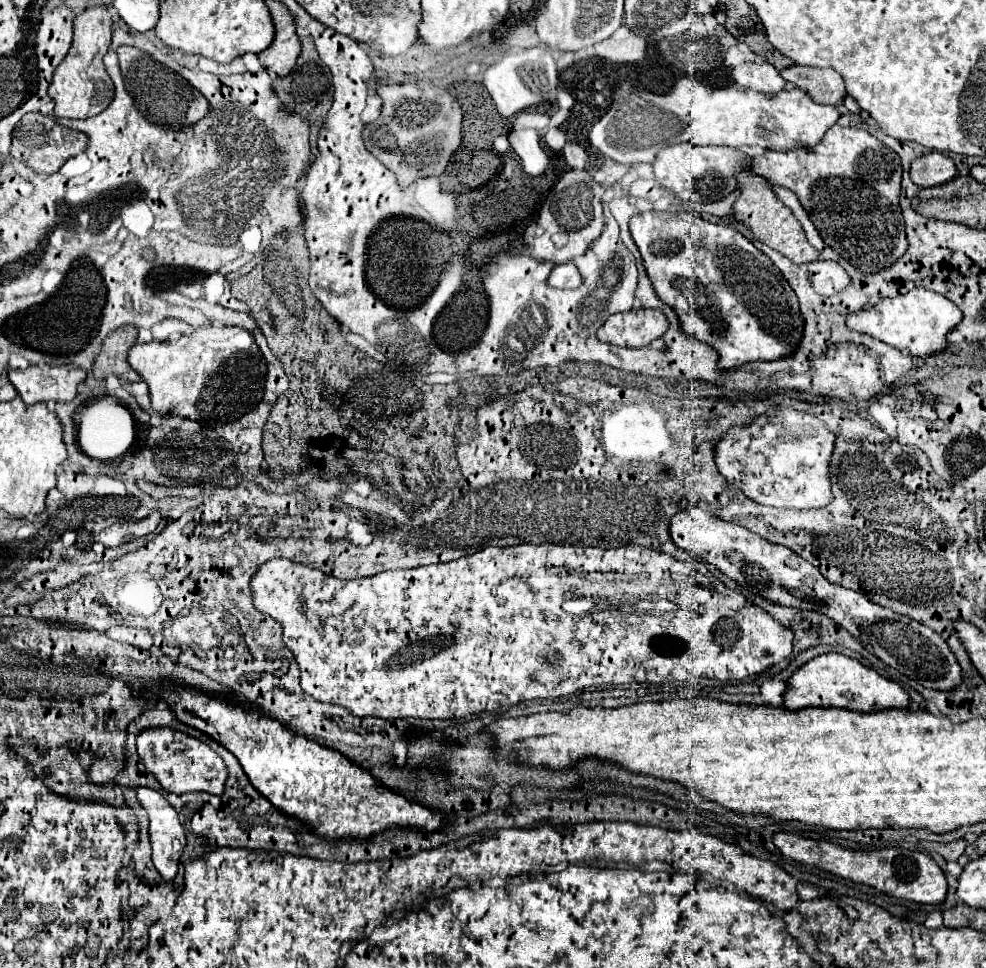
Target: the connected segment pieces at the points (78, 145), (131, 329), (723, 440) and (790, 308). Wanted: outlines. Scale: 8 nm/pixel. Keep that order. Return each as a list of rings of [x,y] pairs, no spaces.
[[[30,112],[30,114],[22,116],[22,120],[14,128],[14,132],[12,132],[12,150],[10,152],[16,160],[24,162],[34,172],[54,174],[54,172],[60,170],[60,166],[68,158],[78,156],[84,148],[86,148],[86,134],[68,130],[68,128],[56,124],[56,120],[52,120],[50,116],[42,116],[40,112]]]
[[[132,324],[120,326],[118,330],[110,332],[104,338],[102,352],[98,354],[98,358],[94,362],[94,378],[100,380],[100,378],[114,374],[126,382],[140,380],[140,376],[126,362],[126,354],[134,346],[136,336],[138,336],[138,328]]]
[[[782,404],[770,406],[764,414],[756,416],[752,424],[730,426],[712,444],[714,444],[714,462],[718,472],[722,472],[728,484],[742,490],[744,496],[748,496],[756,504],[774,506],[774,508],[810,510],[810,508],[824,508],[834,500],[830,486],[830,456],[836,446],[836,434],[828,430],[826,424],[810,412],[800,412],[794,410],[792,406],[782,406]]]
[[[644,212],[644,214],[638,214],[630,220],[630,232],[632,232],[632,238],[642,254],[642,260],[644,260],[644,268],[652,280],[652,286],[656,290],[656,294],[676,310],[676,314],[680,316],[682,320],[682,328],[686,334],[694,336],[696,340],[702,340],[704,344],[710,344],[712,348],[718,350],[720,354],[720,362],[718,362],[718,368],[722,370],[728,370],[728,368],[736,368],[740,364],[746,364],[746,362],[752,362],[752,360],[776,360],[776,358],[784,358],[788,356],[790,352],[794,352],[800,336],[802,336],[802,314],[798,310],[798,300],[794,296],[794,290],[790,288],[790,284],[784,280],[782,272],[770,262],[770,258],[766,258],[750,240],[746,240],[738,230],[730,228],[730,226],[724,226],[724,224],[712,224],[712,222],[706,222],[690,212]]]

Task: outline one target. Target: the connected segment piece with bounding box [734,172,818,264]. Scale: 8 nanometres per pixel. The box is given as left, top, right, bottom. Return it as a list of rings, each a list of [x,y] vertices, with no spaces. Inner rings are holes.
[[[740,172],[738,184],[740,184],[742,194],[734,204],[734,218],[738,222],[744,222],[752,230],[756,240],[778,250],[780,254],[784,254],[794,264],[808,264],[808,262],[818,260],[818,250],[810,246],[810,242],[806,240],[806,236],[802,232],[802,226],[792,216],[792,212],[786,206],[782,206],[778,200],[774,200],[774,192],[770,190],[770,186],[764,178],[760,178],[752,172]]]

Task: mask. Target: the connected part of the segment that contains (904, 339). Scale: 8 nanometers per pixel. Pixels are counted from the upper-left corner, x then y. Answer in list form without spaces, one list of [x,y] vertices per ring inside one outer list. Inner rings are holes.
[[[914,288],[904,296],[884,298],[882,302],[870,308],[848,314],[846,326],[850,330],[874,336],[876,340],[882,340],[898,350],[908,348],[914,356],[926,356],[946,348],[946,334],[954,330],[954,326],[960,320],[962,320],[962,312],[946,296],[926,288]]]

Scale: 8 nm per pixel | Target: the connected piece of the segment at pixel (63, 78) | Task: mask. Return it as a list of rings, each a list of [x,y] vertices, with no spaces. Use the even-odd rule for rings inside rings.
[[[106,4],[86,8],[80,16],[74,18],[72,46],[66,58],[54,70],[54,82],[48,88],[50,98],[56,102],[54,116],[90,118],[90,116],[100,114],[112,102],[114,84],[110,82],[102,64],[106,50],[110,48],[110,38],[112,38],[112,16]]]

